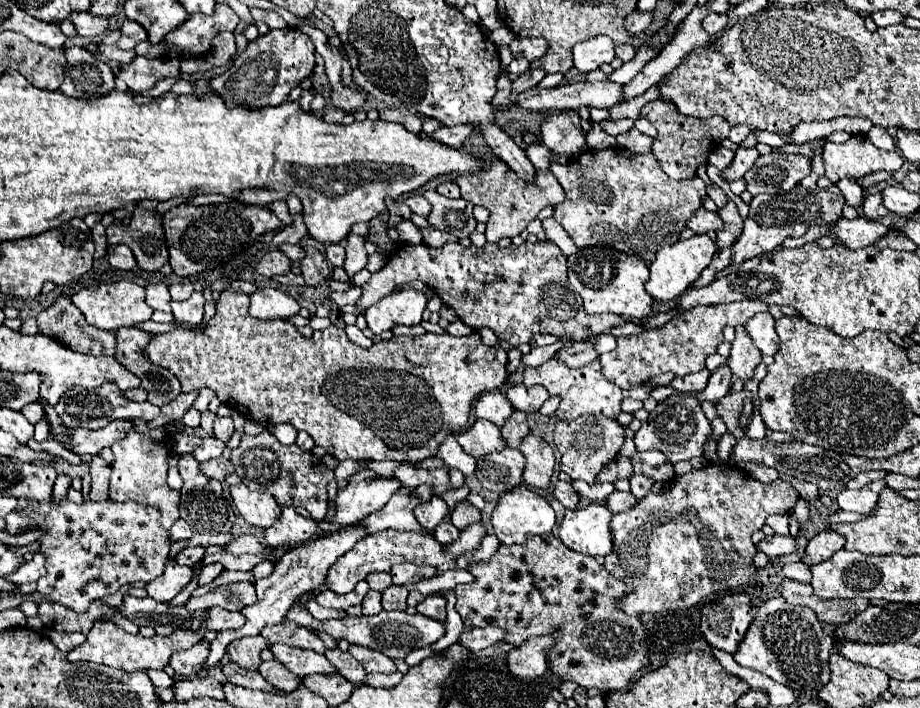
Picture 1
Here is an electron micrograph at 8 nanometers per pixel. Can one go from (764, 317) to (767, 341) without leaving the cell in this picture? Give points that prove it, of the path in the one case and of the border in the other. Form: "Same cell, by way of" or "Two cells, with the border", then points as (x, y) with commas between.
Same cell, by way of (767, 329)

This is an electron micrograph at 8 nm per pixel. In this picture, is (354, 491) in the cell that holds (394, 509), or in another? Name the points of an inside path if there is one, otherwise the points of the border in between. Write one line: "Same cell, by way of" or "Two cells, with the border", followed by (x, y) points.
Two cells, with the border (361, 522), (368, 518), (369, 514), (382, 510), (383, 506), (392, 498), (392, 495), (398, 493), (403, 487)

